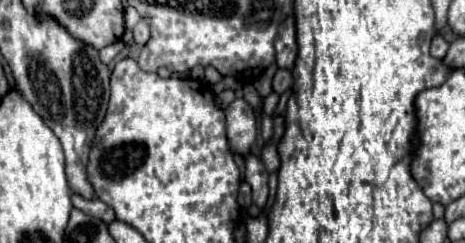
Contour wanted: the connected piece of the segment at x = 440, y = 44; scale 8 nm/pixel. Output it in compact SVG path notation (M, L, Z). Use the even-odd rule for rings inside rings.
M437 34L437 36L433 38L433 42L431 42L431 56L435 56L435 58L443 58L445 52L447 52L447 48L449 48L449 44L445 42L445 38Z

